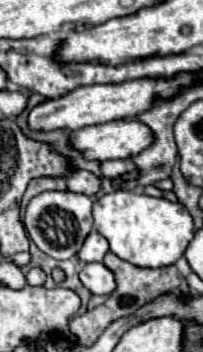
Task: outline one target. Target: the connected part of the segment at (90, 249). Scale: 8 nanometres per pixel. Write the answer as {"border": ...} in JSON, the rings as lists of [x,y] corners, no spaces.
{"border":[[[91,231],[89,239],[85,239],[85,243],[77,255],[79,255],[81,263],[93,263],[93,261],[101,261],[107,251],[109,251],[107,239],[101,233]]]}

